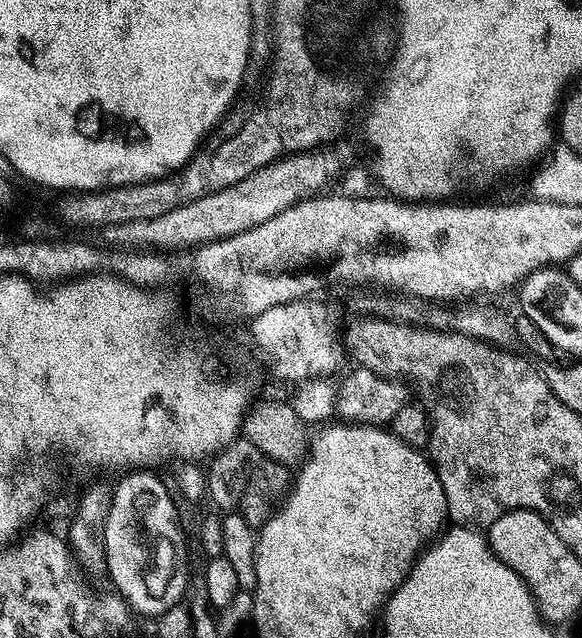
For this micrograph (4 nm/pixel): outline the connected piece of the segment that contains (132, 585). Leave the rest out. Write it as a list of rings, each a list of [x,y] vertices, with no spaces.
[[[129,470],[113,489],[111,510],[105,523],[105,559],[103,567],[109,571],[112,584],[128,601],[134,613],[159,618],[167,610],[182,603],[189,582],[189,556],[185,553],[185,536],[177,525],[177,508],[173,496],[153,470]]]

